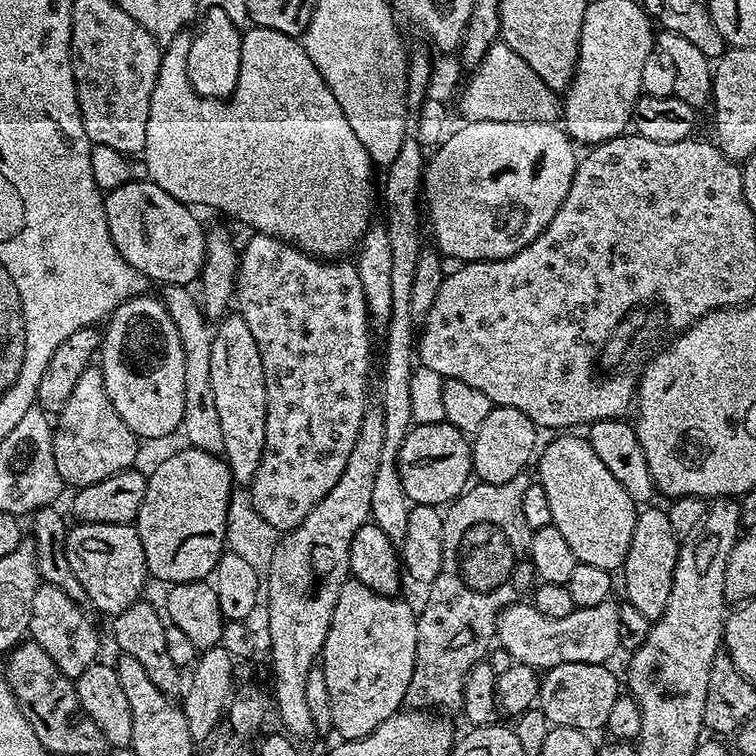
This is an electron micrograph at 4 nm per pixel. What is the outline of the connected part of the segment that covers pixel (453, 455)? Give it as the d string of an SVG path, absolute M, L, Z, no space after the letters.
M447 422L416 424L402 442L399 469L402 486L412 504L447 506L469 487L474 476L469 437Z

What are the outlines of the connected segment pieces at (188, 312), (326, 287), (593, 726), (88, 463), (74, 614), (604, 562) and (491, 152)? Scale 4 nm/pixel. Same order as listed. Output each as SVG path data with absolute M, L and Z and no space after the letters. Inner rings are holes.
M165 284L162 288L162 299L170 318L174 318L174 326L178 326L178 334L182 338L184 357L186 358L186 394L180 428L189 445L198 450L206 450L217 454L223 453L222 422L218 419L218 401L214 399L214 386L210 382L210 346L212 345L213 327L203 314L200 301L192 296L182 284Z
M259 234L249 235L248 245L243 245L242 251L238 256L238 267L236 269L236 295L234 297L235 307L238 314L246 322L246 326L250 326L250 334L254 334L254 342L258 342L258 354L262 354L262 370L266 378L266 442L262 450L262 462L258 462L258 474L254 474L250 491L252 491L252 512L257 512L270 524L276 528L277 532L283 534L292 531L302 522L302 518L306 518L306 514L310 514L310 510L314 510L314 506L318 506L318 502L322 502L322 498L326 498L326 494L330 490L334 490L334 486L338 486L338 478L342 478L342 470L346 470L346 462L350 459L350 450L354 450L354 442L358 442L358 430L362 426L362 418L364 412L370 407L368 400L368 371L372 368L372 340L368 337L370 333L370 321L368 318L368 307L366 306L366 294L362 294L362 278L358 278L358 270L355 263L352 262L325 262L323 259L315 256L309 256L294 244L287 244L284 240L278 239L277 236L261 236Z
M566 662L564 665L556 665L543 673L540 682L540 699L538 707L546 714L549 725L557 728L573 728L579 732L595 734L596 731L607 729L610 709L614 702L622 694L622 684L616 681L616 676L605 664L591 664L590 662Z
M89 366L78 378L78 386L74 386L74 394L70 394L70 402L54 420L52 434L54 446L54 466L58 466L58 474L65 485L79 490L94 482L102 482L119 472L127 472L133 467L136 455L142 447L141 441L118 418L118 410L110 402L104 385L104 369Z
M41 583L40 589L34 594L32 613L30 614L30 626L28 627L31 639L46 654L50 654L50 662L62 670L69 678L75 678L82 674L92 664L97 663L100 652L100 636L92 625L89 613L78 607L73 600L66 598L62 590L54 586Z
M560 434L539 453L540 476L538 483L546 490L546 499L550 502L550 518L552 525L566 538L570 550L574 550L574 558L582 564L602 566L602 570L615 573L623 569L624 559L630 550L630 538L634 538L634 526L638 515L638 505L632 501L630 494L622 490L622 482L606 470L602 458L594 454L594 446L588 444L583 435Z
M469 120L461 125L431 153L424 169L422 200L426 205L426 224L432 227L431 239L445 257L453 256L456 262L503 260L534 242L558 214L566 194L570 194L570 182L574 182L578 152L568 133L556 122Z

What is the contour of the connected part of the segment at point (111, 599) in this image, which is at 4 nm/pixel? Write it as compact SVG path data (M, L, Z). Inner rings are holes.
M77 523L69 527L66 558L70 561L70 570L74 570L74 578L86 590L89 605L105 612L108 618L122 614L126 606L134 606L141 599L144 583L150 580L146 554L132 524Z

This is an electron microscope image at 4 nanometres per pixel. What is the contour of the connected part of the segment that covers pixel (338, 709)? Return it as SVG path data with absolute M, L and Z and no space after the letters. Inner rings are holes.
M349 579L338 594L338 606L334 606L334 618L330 618L330 630L322 653L322 667L326 678L326 690L330 690L330 714L335 735L341 741L361 740L370 734L386 718L401 711L404 695L414 674L416 653L417 613L401 598L383 596L362 582Z

